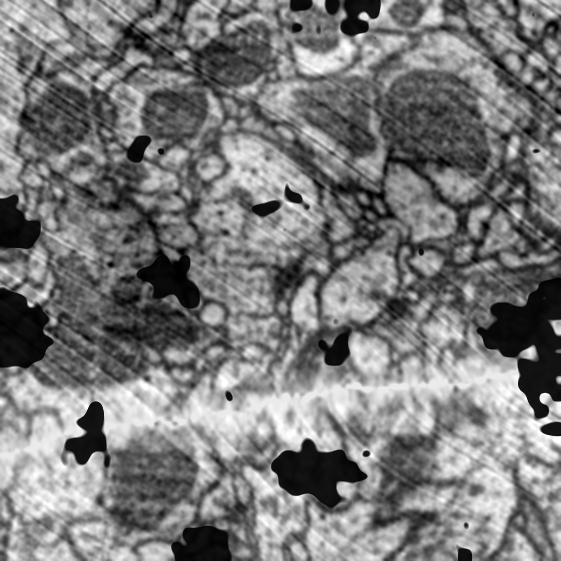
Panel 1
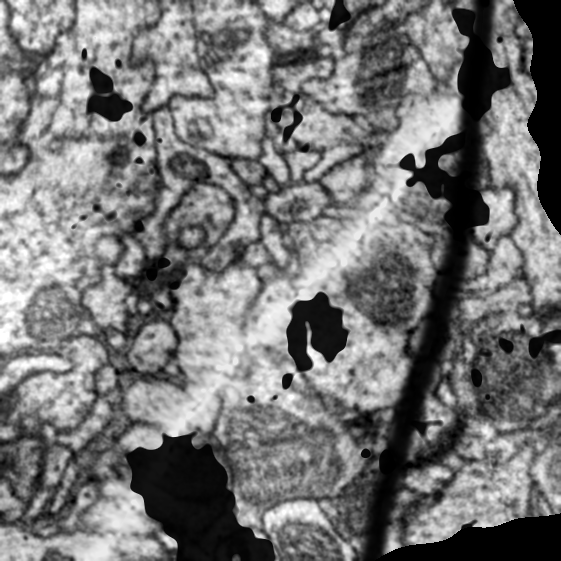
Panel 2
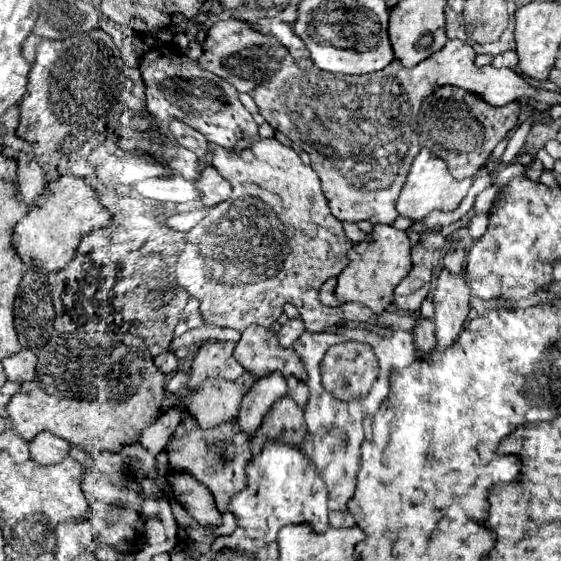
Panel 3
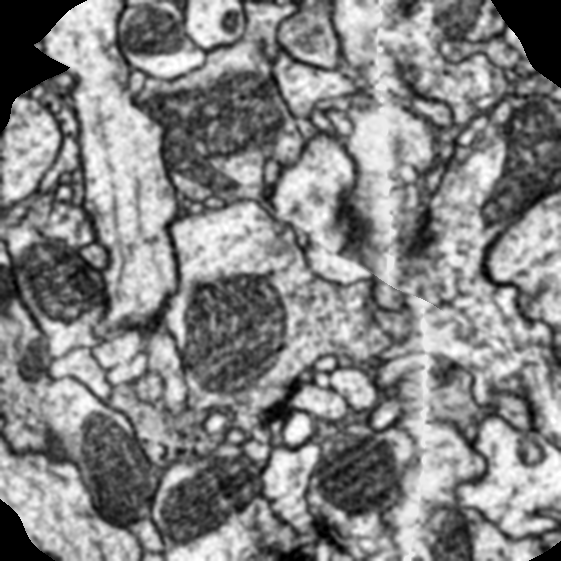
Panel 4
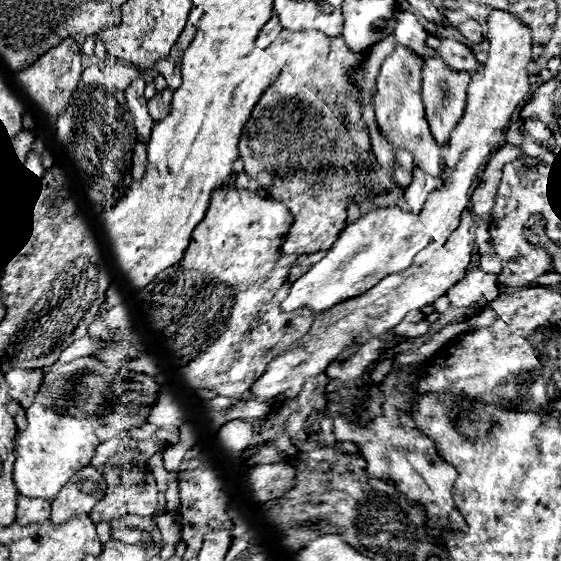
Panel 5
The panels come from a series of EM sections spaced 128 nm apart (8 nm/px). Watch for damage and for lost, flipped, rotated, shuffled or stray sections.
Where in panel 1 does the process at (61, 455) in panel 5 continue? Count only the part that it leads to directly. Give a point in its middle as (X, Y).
(103, 378)

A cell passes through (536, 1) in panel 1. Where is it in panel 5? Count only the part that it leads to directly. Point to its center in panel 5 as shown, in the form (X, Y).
(343, 326)

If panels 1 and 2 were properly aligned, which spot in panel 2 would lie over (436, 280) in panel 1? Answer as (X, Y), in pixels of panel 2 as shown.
(132, 338)

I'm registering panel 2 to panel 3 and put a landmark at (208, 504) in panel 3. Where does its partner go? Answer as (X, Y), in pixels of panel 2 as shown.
(297, 87)

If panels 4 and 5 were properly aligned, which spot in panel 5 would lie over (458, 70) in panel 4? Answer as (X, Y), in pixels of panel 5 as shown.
(531, 241)

